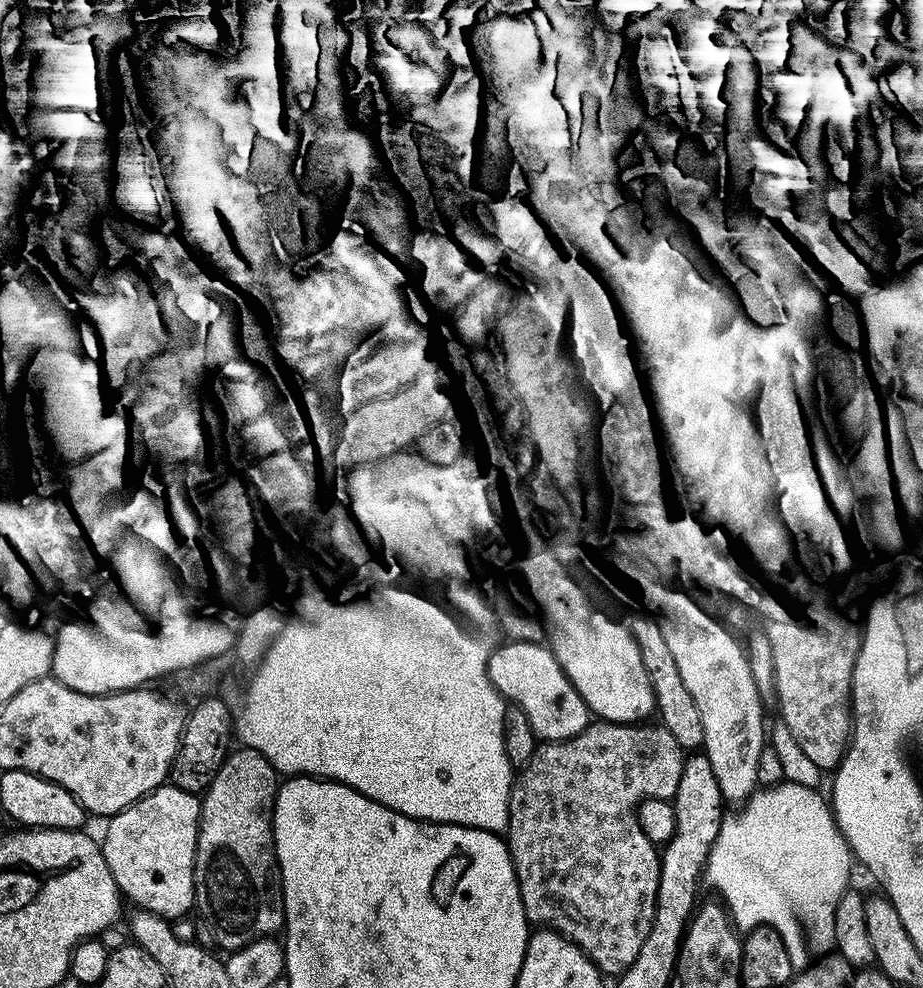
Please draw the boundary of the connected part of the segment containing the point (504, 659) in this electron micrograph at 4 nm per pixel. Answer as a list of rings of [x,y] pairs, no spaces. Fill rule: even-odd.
[[[501,643],[488,660],[488,677],[508,704],[517,704],[524,711],[534,734],[541,741],[574,738],[582,734],[590,723],[586,702],[578,690],[574,690],[570,678],[566,678],[552,649],[543,643]]]

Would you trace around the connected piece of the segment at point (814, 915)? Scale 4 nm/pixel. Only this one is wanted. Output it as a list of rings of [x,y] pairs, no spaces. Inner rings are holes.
[[[781,782],[775,786],[764,786],[756,792],[744,804],[741,812],[725,815],[723,822],[720,824],[720,833],[714,842],[714,846],[708,855],[708,866],[706,869],[706,884],[709,884],[714,891],[717,892],[719,899],[728,910],[729,916],[732,917],[733,924],[740,930],[751,930],[761,926],[765,928],[773,928],[780,932],[780,937],[786,942],[786,950],[790,954],[790,962],[793,969],[803,970],[811,964],[815,964],[817,960],[823,958],[833,951],[836,943],[836,934],[834,930],[834,916],[836,907],[842,898],[842,894],[849,891],[850,884],[848,879],[852,876],[852,864],[854,865],[854,857],[852,849],[849,848],[847,840],[844,839],[844,833],[836,824],[836,818],[832,815],[832,809],[829,801],[824,800],[812,788],[807,788],[804,784],[788,784],[789,782]]]

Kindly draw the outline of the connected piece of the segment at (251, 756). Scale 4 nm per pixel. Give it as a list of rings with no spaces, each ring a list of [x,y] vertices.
[[[237,747],[229,751],[228,757],[224,759],[224,765],[218,770],[214,782],[209,786],[207,792],[203,793],[200,806],[200,829],[196,835],[196,865],[194,866],[194,890],[196,891],[195,911],[204,915],[212,936],[227,950],[240,949],[256,939],[264,937],[275,937],[284,927],[284,883],[280,877],[280,863],[276,861],[276,839],[272,836],[272,809],[276,806],[276,789],[278,787],[278,773],[272,767],[270,761],[258,750]]]

